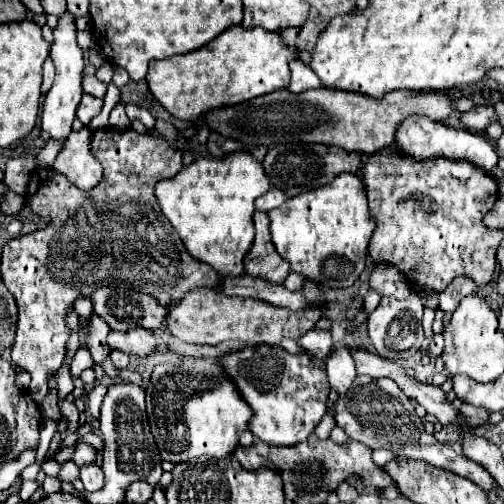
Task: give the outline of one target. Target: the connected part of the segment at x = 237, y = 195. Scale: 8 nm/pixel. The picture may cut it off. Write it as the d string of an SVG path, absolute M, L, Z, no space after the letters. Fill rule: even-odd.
M232 152L222 160L196 158L174 178L160 180L156 198L192 258L210 264L220 276L242 276L244 256L254 240L254 200L268 188L270 180L262 164L248 152Z

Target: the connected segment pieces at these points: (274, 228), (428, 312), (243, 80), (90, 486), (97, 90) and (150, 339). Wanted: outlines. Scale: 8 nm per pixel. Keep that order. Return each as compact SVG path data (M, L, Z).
M340 174L324 188L316 188L312 192L304 192L296 198L286 200L280 208L268 212L270 216L270 232L272 242L282 258L290 262L290 270L302 274L304 278L318 280L326 288L348 288L352 286L366 266L368 242L374 232L376 222L368 210L368 200L364 192L364 184L354 174Z
M424 307L423 317L422 317L422 326L424 329L425 339L422 345L423 350L427 350L428 344L434 335L432 330L432 324L435 318L435 309Z
M232 26L228 30L224 30L220 36L216 36L216 40L208 42L208 46L188 52L188 54L180 54L180 56L172 56L172 60L152 60L148 66L148 88L152 92L152 96L176 118L180 120L190 120L196 122L204 112L212 110L212 108L222 108L222 106L232 106L232 104L240 104L240 102L248 102L252 98L270 94L274 90L286 88L290 82L290 68L288 62L296 58L296 52L290 50L288 46L282 44L280 34L276 32L266 32L264 28L240 28L240 26Z
M90 464L90 466L84 466L80 470L80 480L84 482L84 488L88 492L96 492L104 485L104 474L102 474L102 468L96 466L96 464Z
M84 76L82 78L82 90L90 96L96 96L96 98L104 98L106 94L106 84L102 84L96 76Z
M134 328L128 332L110 330L108 346L110 346L110 350L122 350L132 356L148 356L158 348L154 332L146 330L146 328Z

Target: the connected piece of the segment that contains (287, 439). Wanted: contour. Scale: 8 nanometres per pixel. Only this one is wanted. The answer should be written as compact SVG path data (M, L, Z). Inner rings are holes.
M260 344L224 354L216 362L224 368L224 372L228 372L228 378L236 384L236 388L240 388L240 396L248 400L248 406L254 412L248 428L266 444L294 446L304 442L326 414L324 406L328 402L330 384L326 372L314 366L306 352L288 354L280 346L272 348L268 344Z

